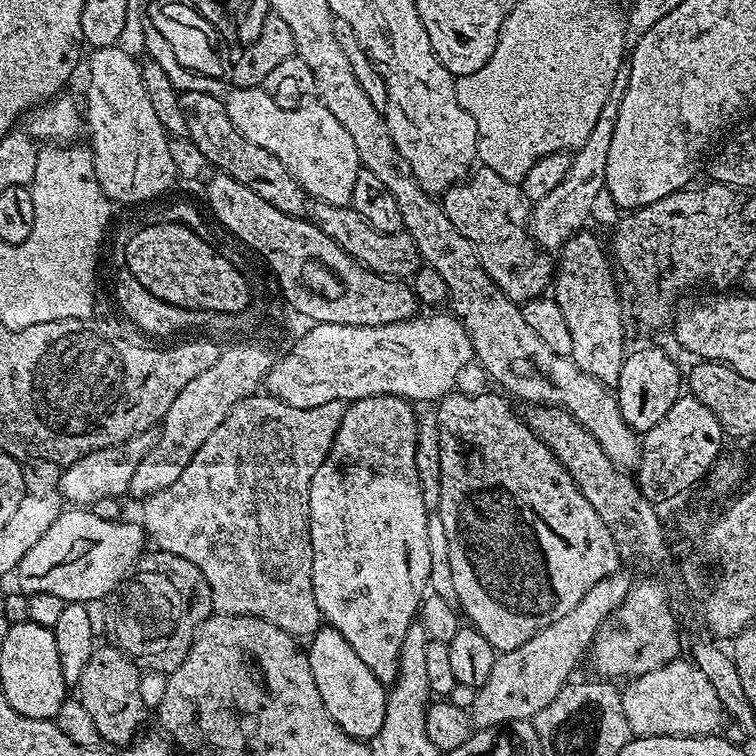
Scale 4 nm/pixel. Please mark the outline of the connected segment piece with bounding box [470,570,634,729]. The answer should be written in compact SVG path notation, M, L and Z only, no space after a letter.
M621 570L602 578L602 582L586 590L586 598L582 598L570 614L558 618L558 622L550 622L546 630L538 630L530 642L522 642L522 646L497 655L494 670L490 670L490 678L485 684L476 689L474 706L470 709L472 723L477 729L498 728L514 720L531 720L542 706L554 702L564 685L573 679L572 671L579 666L583 656L585 659L602 622L622 606L631 590L634 580L626 572Z

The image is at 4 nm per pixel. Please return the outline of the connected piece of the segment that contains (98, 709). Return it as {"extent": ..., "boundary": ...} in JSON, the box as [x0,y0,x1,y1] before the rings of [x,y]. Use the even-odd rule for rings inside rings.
{"extent":[78,646,144,746],"boundary":[[[115,646],[107,647],[97,647],[90,654],[90,662],[86,662],[86,670],[82,670],[78,699],[82,706],[86,706],[94,726],[98,726],[98,734],[105,745],[127,746],[141,735],[140,727],[144,724],[144,692],[140,689],[140,672],[133,657]]]}

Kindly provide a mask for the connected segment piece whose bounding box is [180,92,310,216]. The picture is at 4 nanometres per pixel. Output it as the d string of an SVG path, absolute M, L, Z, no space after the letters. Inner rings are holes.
M180 92L180 105L182 114L186 114L187 137L198 146L198 150L205 155L209 165L216 172L225 172L242 186L254 190L258 198L266 198L270 206L278 206L278 210L286 214L305 215L310 204L308 193L294 178L294 174L290 174L290 170L286 170L286 166L282 166L282 162L278 162L278 158L270 154L270 150L262 150L262 146L254 146L250 138L246 138L236 129L234 122L230 122L230 114L219 95Z

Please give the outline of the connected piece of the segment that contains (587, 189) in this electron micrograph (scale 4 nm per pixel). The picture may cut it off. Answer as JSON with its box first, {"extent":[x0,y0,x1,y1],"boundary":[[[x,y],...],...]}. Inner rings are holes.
{"extent":[530,66,630,250],"boundary":[[[627,66],[618,70],[618,78],[614,78],[614,86],[610,90],[610,98],[606,98],[606,106],[602,106],[602,114],[598,114],[598,122],[594,122],[594,130],[590,130],[590,138],[575,149],[570,170],[566,170],[566,178],[546,194],[546,198],[535,201],[530,208],[530,235],[541,248],[559,250],[564,243],[585,227],[584,224],[592,216],[592,207],[605,195],[606,162],[610,158],[610,141],[614,138],[614,126],[618,122],[618,106],[622,106],[622,98],[626,94],[626,86],[630,82],[630,70]]]}

